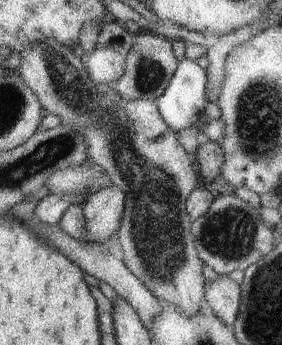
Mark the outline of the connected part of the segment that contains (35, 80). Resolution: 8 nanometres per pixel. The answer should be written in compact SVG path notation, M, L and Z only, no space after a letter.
M42 40L38 41L37 43L32 43L30 44L30 48L27 48L20 54L20 68L18 70L19 75L21 76L21 79L25 82L25 85L30 88L30 90L36 95L36 98L38 99L38 102L41 104L41 108L43 113L47 114L55 114L59 118L59 122L62 125L70 125L71 127L75 127L75 129L79 132L79 135L83 138L84 144L86 145L87 148L87 159L89 159L90 162L96 163L110 178L112 184L116 185L116 188L120 189L120 192L124 193L124 206L123 206L123 213L122 216L120 217L120 224L119 227L117 228L116 232L118 233L118 240L120 243L120 248L122 249L122 262L124 263L124 266L158 299L162 299L165 303L168 303L169 305L175 306L177 308L177 311L179 313L182 313L186 317L195 315L197 311L200 308L205 307L205 302L203 298L203 286L205 283L204 278L202 277L202 266L203 262L198 258L196 249L195 249L195 244L190 232L191 229L191 218L188 216L188 213L186 212L185 209L185 202L186 199L188 198L188 195L190 194L191 190L194 190L194 187L198 186L198 179L196 179L196 171L194 171L194 168L192 168L192 162L190 162L190 156L188 156L188 152L184 150L184 148L178 143L176 140L176 133L174 131L171 131L164 123L162 123L161 120L161 114L159 113L157 104L155 101L151 101L150 99L132 99L132 100L127 100L127 102L124 102L124 100L118 100L118 104L116 104L116 108L112 108L112 104L108 104L108 108L104 108L104 116L100 116L100 96L92 96L92 100L88 100L88 104L84 104L84 100L80 100L80 96L82 96L82 80L86 78L84 76L84 66L80 59L74 57L74 54L69 48L66 48L65 46L62 46L59 44L59 42L52 41L52 40Z

